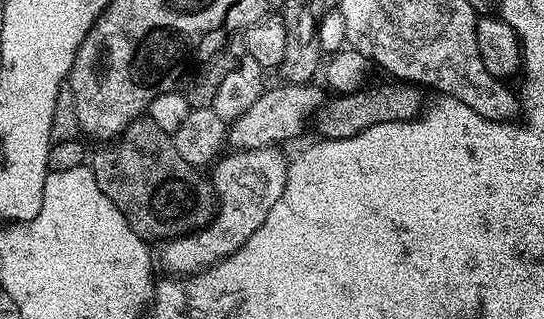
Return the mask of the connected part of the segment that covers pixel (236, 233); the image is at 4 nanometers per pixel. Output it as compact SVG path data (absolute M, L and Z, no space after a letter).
M276 147L261 149L241 149L221 156L211 166L210 180L216 195L216 212L207 226L187 235L176 235L165 240L158 249L158 265L165 269L165 274L177 278L190 277L216 265L224 257L236 253L238 247L266 223L266 215L270 215L270 207L278 203L278 195L282 195L282 187L286 187L288 174L287 156L280 154Z

